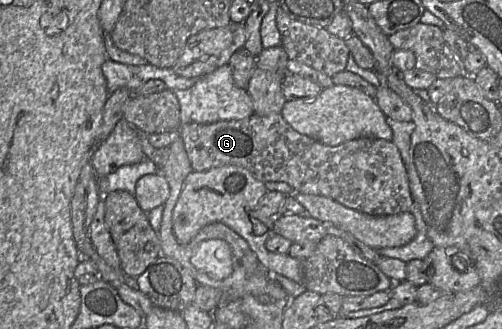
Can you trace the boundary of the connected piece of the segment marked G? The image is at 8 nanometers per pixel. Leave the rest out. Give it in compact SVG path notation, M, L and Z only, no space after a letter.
M254 113L253 115L240 119L240 120L226 120L218 121L210 124L201 124L195 122L184 122L177 129L179 136L183 140L184 148L189 158L191 167L193 171L201 172L211 168L225 166L225 165L235 165L243 167L249 170L256 179L262 182L277 182L282 181L289 184L292 188L293 193L303 193L303 194L313 194L332 198L333 200L341 203L342 205L376 216L383 215L394 215L403 212L411 212L413 206L413 199L409 188L409 178L406 166L401 158L400 152L397 146L392 143L392 141L377 139L377 138L356 138L347 142L344 142L337 146L327 146L318 142L306 135L300 134L294 130L284 118L278 114L269 114L265 116L258 115Z

